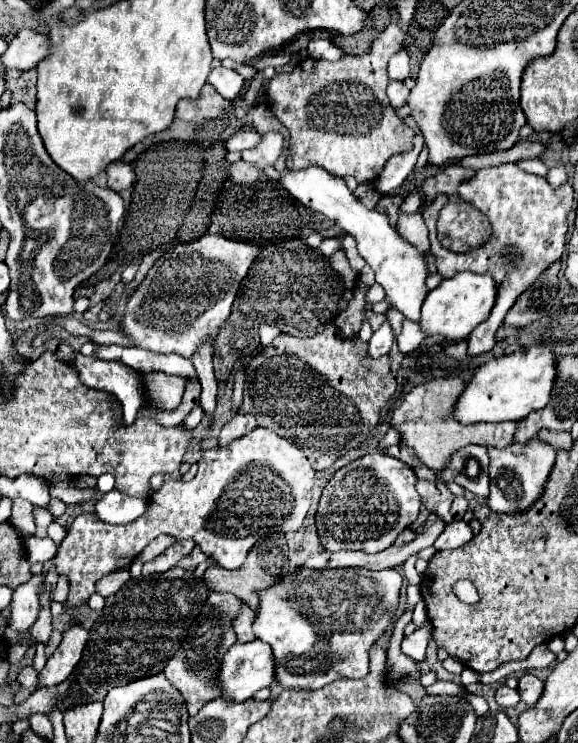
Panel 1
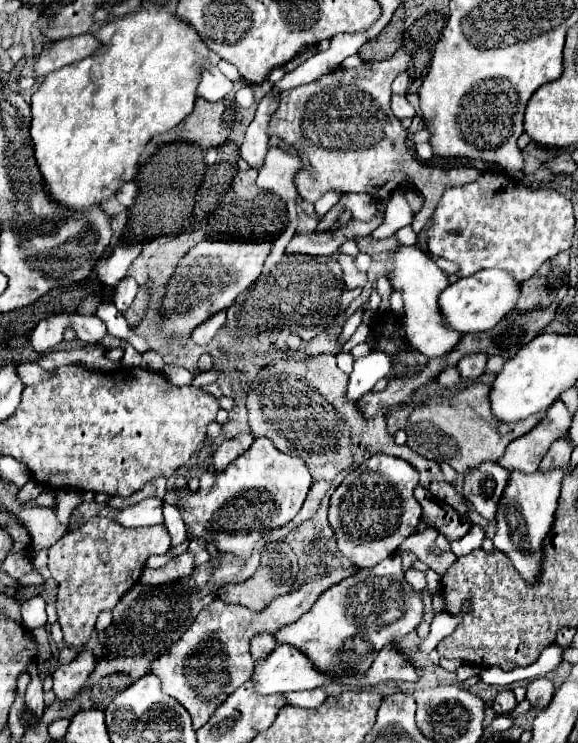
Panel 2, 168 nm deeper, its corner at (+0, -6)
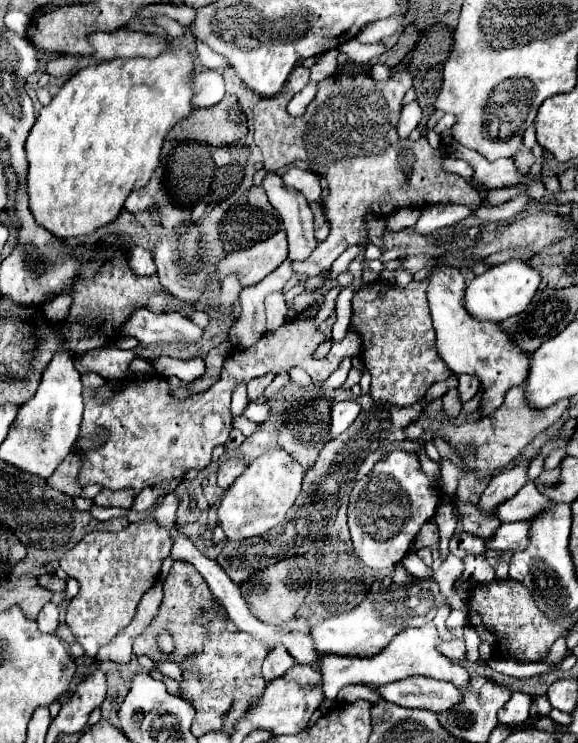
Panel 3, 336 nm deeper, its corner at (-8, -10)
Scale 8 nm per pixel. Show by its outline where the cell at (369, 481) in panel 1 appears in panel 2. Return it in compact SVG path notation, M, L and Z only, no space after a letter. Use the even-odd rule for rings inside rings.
M373 454L349 472L329 502L329 524L335 532L337 548L359 568L371 568L389 558L421 522L421 506L413 496L417 484L417 470L405 460L387 454Z

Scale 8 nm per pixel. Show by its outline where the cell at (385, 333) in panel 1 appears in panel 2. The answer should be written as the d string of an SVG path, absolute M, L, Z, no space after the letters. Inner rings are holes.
M371 350L369 354L357 358L349 378L347 398L359 400L363 394L367 394L375 386L379 378L387 376L389 368L391 368L391 358L381 350Z

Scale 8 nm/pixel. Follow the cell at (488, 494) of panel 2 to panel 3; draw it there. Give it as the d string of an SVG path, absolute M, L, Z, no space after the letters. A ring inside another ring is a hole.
M529 482L517 492L517 496L513 496L505 504L497 506L495 514L501 522L519 522L519 520L533 520L539 514L543 514L545 510L549 510L551 506L553 506L553 502L547 496L543 496L533 486L533 482Z

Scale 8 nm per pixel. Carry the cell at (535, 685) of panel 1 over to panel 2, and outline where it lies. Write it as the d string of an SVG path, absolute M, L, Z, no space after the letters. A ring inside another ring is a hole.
M535 678L527 684L527 700L537 710L541 710L549 704L549 700L553 698L553 692L555 692L553 682L547 678Z

